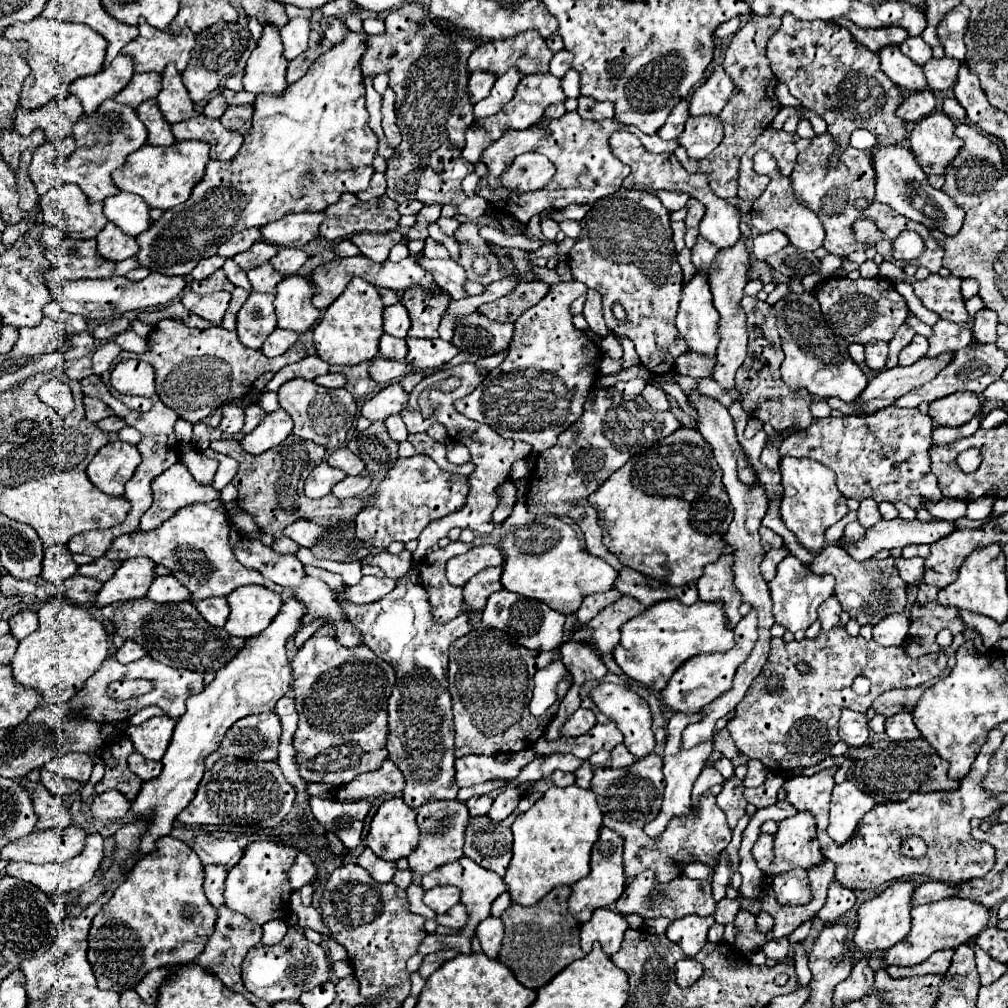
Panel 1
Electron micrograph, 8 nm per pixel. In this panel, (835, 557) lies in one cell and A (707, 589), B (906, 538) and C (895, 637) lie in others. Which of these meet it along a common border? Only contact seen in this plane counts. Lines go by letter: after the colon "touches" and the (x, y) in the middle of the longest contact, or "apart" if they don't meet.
A: apart
B: touches (852, 557)
C: touches (887, 616)

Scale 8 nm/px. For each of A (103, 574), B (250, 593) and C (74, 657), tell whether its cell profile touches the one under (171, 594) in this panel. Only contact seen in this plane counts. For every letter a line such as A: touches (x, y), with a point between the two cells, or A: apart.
A: apart
B: apart
C: apart

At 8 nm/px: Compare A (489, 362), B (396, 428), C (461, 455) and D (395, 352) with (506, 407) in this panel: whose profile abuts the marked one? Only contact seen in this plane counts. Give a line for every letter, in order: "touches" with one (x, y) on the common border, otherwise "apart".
A: touches (501, 362)
B: apart
C: apart
D: apart

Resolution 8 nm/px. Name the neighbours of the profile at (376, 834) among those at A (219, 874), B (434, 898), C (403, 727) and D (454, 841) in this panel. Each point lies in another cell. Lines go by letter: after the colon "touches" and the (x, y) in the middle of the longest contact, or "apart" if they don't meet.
A: apart
B: apart
C: touches (407, 804)
D: touches (418, 835)

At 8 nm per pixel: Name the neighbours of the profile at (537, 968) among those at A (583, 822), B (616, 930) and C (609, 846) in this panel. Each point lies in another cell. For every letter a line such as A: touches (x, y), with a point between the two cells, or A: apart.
A: touches (542, 899)
B: touches (580, 940)
C: touches (568, 907)

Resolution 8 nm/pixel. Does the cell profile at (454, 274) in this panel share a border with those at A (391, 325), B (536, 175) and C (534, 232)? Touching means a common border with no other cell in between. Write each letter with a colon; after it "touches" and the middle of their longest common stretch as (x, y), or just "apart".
A: apart
B: apart
C: apart

